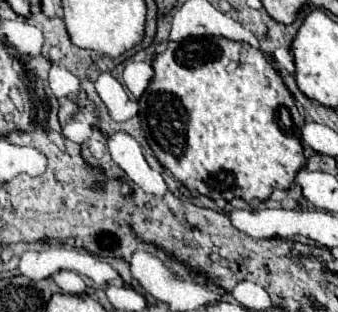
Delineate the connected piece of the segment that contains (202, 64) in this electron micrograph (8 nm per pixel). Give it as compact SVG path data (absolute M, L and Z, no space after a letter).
M209 36L209 38L187 38L181 42L167 42L165 50L161 50L153 62L155 68L155 76L149 84L149 88L145 90L145 94L139 98L139 118L149 134L149 144L157 156L157 160L161 162L163 168L167 168L179 182L183 182L183 186L187 186L189 190L197 190L199 194L205 194L213 200L233 200L233 198L241 198L245 202L251 200L267 200L271 196L273 190L289 190L289 186L295 182L297 172L305 166L305 154L303 154L303 146L301 146L301 128L303 128L303 116L299 114L295 100L291 96L291 92L287 90L287 86L283 84L281 76L273 70L273 66L269 64L269 60L265 58L265 54L257 48L253 48L247 42L233 42L221 36Z

